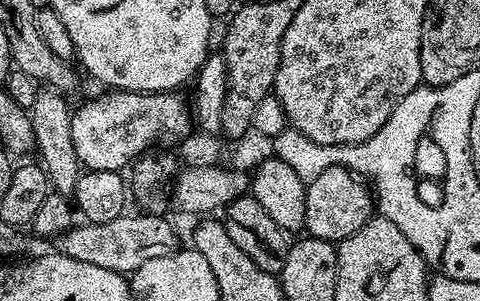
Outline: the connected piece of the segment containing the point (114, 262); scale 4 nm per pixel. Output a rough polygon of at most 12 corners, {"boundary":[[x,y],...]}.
{"boundary":[[154,214],[75,224],[57,253],[131,275],[179,249]]}

